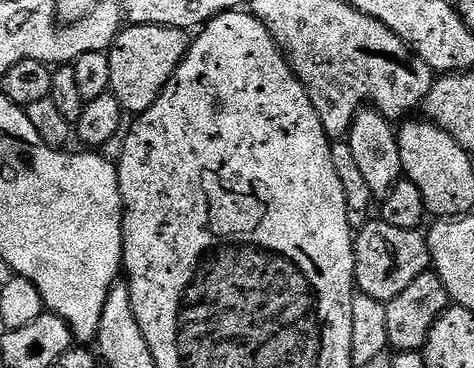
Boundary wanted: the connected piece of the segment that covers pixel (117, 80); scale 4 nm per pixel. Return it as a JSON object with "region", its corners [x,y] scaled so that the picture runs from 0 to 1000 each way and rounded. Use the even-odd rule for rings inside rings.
{"region":[[[281,65],[255,76],[228,133],[232,158],[232,258],[259,288],[264,307],[316,299],[359,223],[367,190],[397,141],[401,98],[386,76],[331,65]]]}

